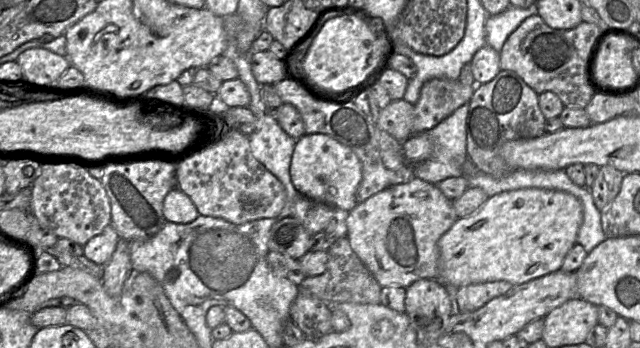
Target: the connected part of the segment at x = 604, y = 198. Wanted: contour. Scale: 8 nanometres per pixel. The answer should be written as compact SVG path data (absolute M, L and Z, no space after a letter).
M602 166L590 188L593 202L599 211L604 210L618 195L624 173L612 166Z

